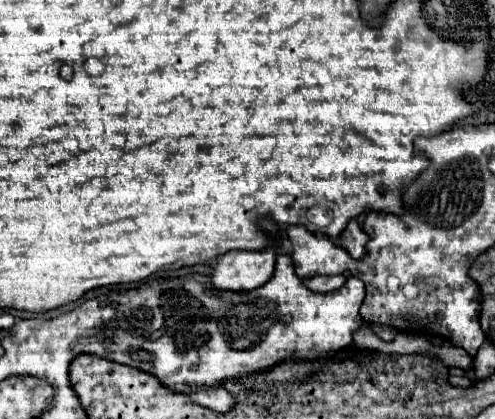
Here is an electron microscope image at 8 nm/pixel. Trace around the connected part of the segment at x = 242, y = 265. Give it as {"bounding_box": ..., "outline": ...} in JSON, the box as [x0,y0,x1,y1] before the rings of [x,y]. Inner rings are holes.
{"bounding_box":[212,249,276,291],"outline":[[[276,249],[230,251],[212,269],[212,285],[222,291],[252,291],[272,277],[274,255]]]}

